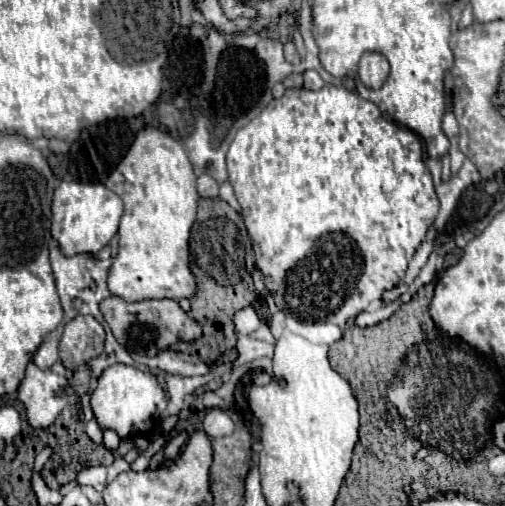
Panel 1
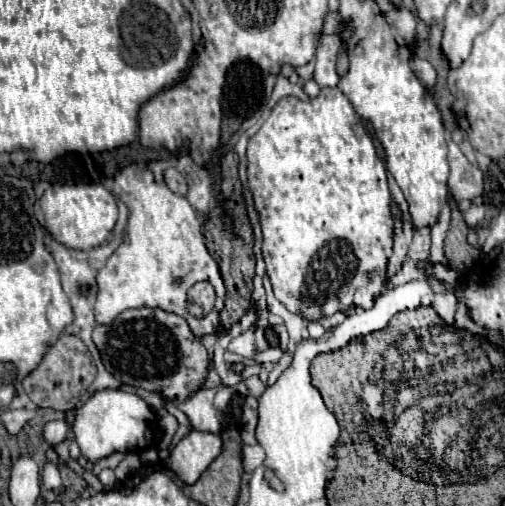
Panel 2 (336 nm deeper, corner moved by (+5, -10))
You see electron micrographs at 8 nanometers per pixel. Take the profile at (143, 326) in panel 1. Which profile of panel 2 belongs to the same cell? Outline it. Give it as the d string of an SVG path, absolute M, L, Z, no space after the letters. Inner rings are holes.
M141 307L123 311L113 323L97 325L93 341L113 377L125 385L143 387L169 399L187 399L189 393L201 389L207 377L209 355L201 339L193 335L183 317L163 309Z

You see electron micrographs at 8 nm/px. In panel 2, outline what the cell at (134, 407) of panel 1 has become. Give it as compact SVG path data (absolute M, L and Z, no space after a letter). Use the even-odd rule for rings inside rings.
M101 389L95 391L87 403L83 403L75 413L73 433L75 441L81 447L83 457L97 463L99 459L115 453L139 453L143 451L153 437L153 429L157 425L153 409L135 393L127 393L121 389Z

